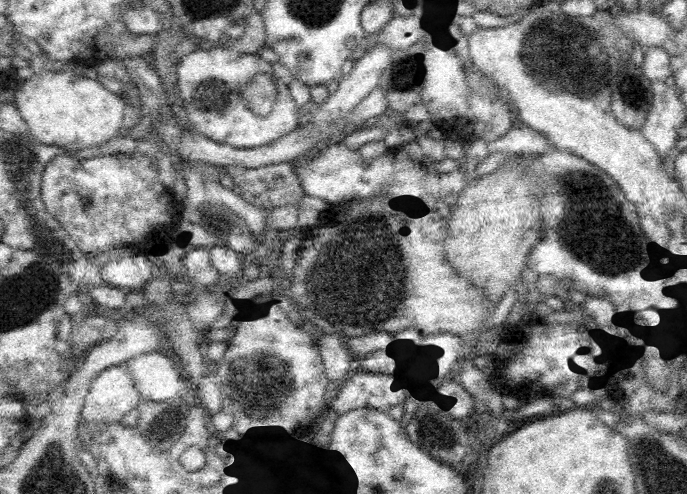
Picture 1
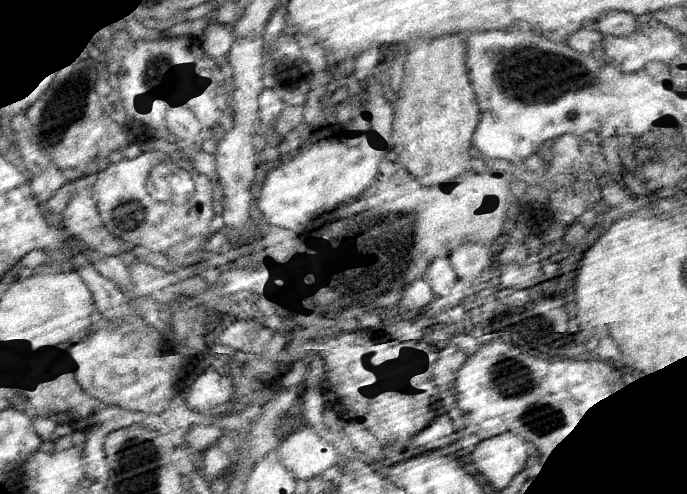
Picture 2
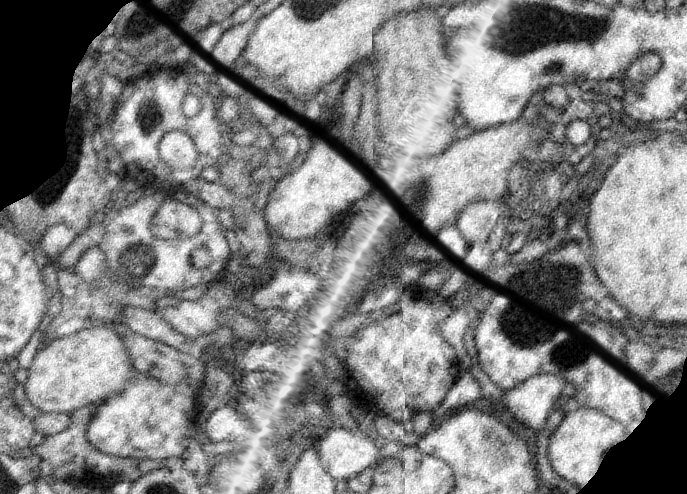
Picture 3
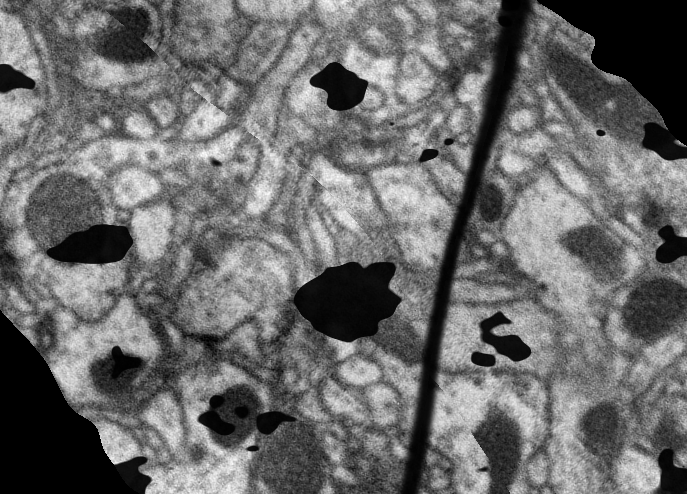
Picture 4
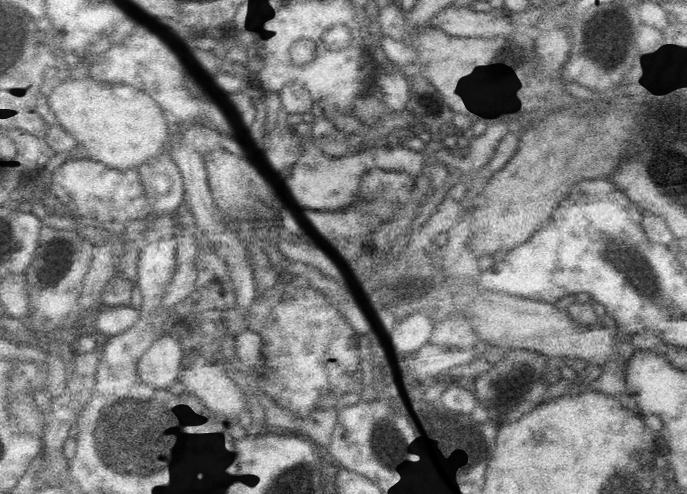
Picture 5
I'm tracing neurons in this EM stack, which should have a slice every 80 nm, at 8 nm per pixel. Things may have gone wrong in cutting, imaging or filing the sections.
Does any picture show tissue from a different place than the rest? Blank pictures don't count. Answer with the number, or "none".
none

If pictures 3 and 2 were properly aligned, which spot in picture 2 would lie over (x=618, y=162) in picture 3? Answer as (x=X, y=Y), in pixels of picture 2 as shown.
(x=612, y=225)

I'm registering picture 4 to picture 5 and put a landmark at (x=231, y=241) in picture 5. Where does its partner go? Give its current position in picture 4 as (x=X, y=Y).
(x=277, y=164)

